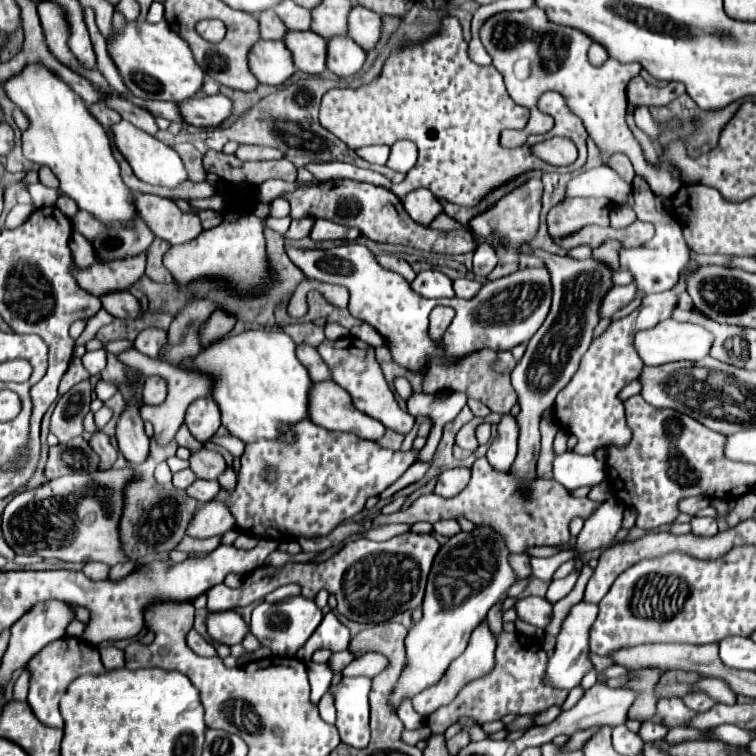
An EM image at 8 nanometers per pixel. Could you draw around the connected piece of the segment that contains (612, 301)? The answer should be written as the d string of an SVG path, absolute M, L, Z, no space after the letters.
M627 284L627 286L613 286L611 294L607 294L607 298L603 300L603 318L613 316L617 310L625 308L635 296L637 296L637 286L635 284Z

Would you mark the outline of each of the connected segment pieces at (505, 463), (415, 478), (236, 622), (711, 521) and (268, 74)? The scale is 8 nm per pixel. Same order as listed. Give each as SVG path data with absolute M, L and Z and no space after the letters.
M505 414L497 424L497 438L487 450L487 460L499 470L509 470L517 456L517 422L511 414Z
M415 462L397 482L393 482L389 488L385 488L381 494L379 494L379 498L391 498L395 492L399 492L401 488L405 488L405 486L409 486L409 484L413 484L413 482L419 482L425 474L427 474L427 470L431 468L431 462Z
M227 610L223 614L207 614L207 630L211 638L215 638L219 644L233 646L243 642L249 632L249 626L237 612Z
M693 518L691 532L697 536L715 536L717 534L717 520L715 518Z
M259 40L251 50L251 72L261 84L281 86L295 74L293 54L287 50L285 42Z

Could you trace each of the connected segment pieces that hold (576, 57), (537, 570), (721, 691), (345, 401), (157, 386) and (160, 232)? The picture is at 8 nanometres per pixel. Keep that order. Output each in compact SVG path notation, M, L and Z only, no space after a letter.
M537 6L523 12L499 12L487 18L481 24L479 36L493 58L493 66L503 74L505 86L515 102L535 110L535 102L543 92L559 90L567 98L571 110L583 120L585 130L595 144L599 144L599 150L607 154L607 158L601 158L603 164L607 164L615 152L627 154L635 166L635 172L649 182L655 194L673 196L679 190L679 184L671 178L667 168L645 162L643 152L625 122L625 88L627 82L641 72L639 62L623 64L615 58L609 58L603 66L593 66L587 58L593 40L585 32L571 26L553 24Z
M563 550L563 552L559 552L557 556L551 556L551 558L535 558L535 556L531 556L531 574L533 574L535 578L539 578L539 580L551 582L555 570L557 570L563 562L567 562L571 556L573 556L571 550Z
M701 678L695 684L695 690L707 690L707 694L711 694L711 698L723 702L723 704L735 704L735 694L729 690L729 686L723 680L717 678Z
M319 382L313 384L315 390L311 390L311 422L317 426L323 426L325 430L337 430L337 432L351 432L359 438L377 442L385 434L385 426L371 416L359 412L351 400L351 396L335 382Z
M161 376L147 378L145 388L143 388L143 400L145 400L145 404L159 406L159 404L165 402L165 398L167 398L167 382Z
M135 194L135 206L139 206L139 214L149 226L149 230L169 242L171 246L185 244L193 238L197 238L203 228L197 216L185 214L177 208L177 204L169 198L161 196L145 196L145 194Z

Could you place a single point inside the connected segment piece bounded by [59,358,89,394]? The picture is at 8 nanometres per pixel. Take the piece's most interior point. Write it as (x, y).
(76, 372)

